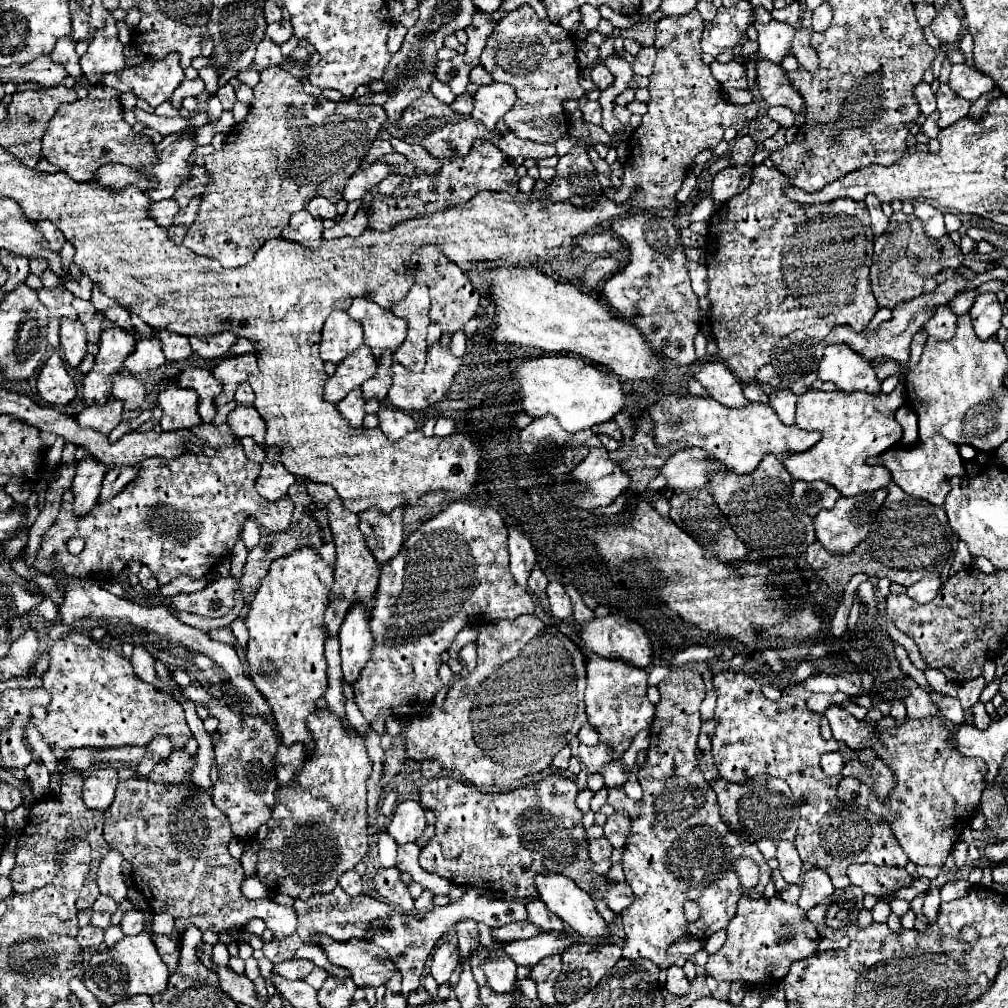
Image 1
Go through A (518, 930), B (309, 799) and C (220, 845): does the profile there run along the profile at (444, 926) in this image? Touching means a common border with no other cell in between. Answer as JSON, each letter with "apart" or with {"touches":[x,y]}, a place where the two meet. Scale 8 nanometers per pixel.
{"A":{"touches":[507,923]},"B":{"touches":[316,894]},"C":{"touches":[297,918]}}

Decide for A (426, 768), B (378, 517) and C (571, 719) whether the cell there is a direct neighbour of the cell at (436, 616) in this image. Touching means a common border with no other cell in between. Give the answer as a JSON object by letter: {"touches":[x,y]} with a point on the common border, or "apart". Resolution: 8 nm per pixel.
{"A":"apart","B":{"touches":[396,554]},"C":{"touches":[506,618]}}

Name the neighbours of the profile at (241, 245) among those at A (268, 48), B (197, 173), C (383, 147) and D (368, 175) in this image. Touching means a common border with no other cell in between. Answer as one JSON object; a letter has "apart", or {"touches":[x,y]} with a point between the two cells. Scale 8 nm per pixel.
{"A":{"touches":[273,65]},"B":{"touches":[208,180]},"C":{"touches":[368,152]},"D":{"touches":[345,180]}}

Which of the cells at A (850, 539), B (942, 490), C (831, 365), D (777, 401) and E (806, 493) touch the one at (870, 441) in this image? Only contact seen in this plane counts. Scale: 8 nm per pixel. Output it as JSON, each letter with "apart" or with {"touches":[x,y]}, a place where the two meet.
{"A":{"touches":[863,492]},"B":{"touches":[881,453]},"C":{"touches":[857,390]},"D":{"touches":[795,409]},"E":{"touches":[820,480]}}

